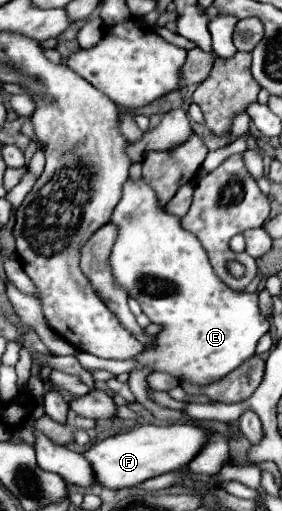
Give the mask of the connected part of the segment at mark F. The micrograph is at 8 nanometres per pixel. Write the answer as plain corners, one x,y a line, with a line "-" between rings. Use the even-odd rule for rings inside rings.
142,424
130,432
122,432
102,442
94,442
94,446
82,454
92,464
92,472
96,476
98,486
108,490
120,490
120,488
132,488
148,478
160,476
164,472
174,472
186,466
204,446
206,438
208,438
206,430
194,424
172,424
172,426

